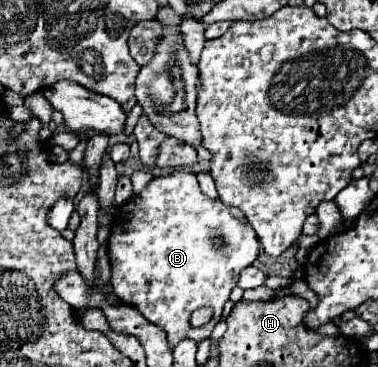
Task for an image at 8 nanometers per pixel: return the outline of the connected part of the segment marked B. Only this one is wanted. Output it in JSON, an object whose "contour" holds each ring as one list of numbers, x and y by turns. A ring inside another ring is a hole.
{"contour":[[178,170,170,176,154,178,140,194,132,196,124,206,118,208,118,218,112,220,108,252,112,264,114,294,124,304,130,304,140,310,146,320,166,330,168,342,170,346,174,346,182,338,192,338,196,342,210,338,212,328,220,320,230,290,238,282,240,270,256,260,260,252,260,242,254,234,254,228,244,218,242,210,226,206,222,200,210,200,202,194,196,174],[202,306,210,306,214,310,214,316,208,324,192,328,190,314]]}

